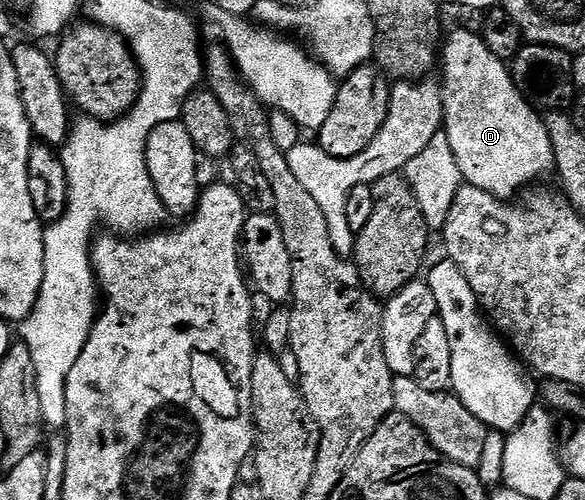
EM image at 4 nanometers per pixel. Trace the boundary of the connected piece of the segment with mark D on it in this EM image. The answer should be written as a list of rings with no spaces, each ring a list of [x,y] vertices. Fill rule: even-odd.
[[[478,31],[475,32],[455,32],[451,37],[446,37],[445,43],[441,48],[441,68],[443,64],[443,80],[441,79],[441,87],[443,90],[443,128],[449,138],[449,146],[453,146],[453,158],[457,158],[457,166],[461,170],[464,181],[470,187],[477,190],[485,190],[489,194],[493,194],[498,200],[511,202],[516,199],[515,196],[522,188],[530,186],[534,180],[539,180],[542,176],[547,176],[555,172],[553,143],[550,141],[549,134],[546,132],[544,117],[540,115],[536,109],[531,107],[531,103],[519,93],[517,86],[513,82],[508,65],[504,61],[499,60],[489,50],[489,46],[485,46],[482,35]]]

